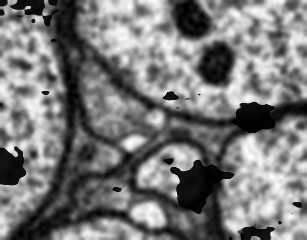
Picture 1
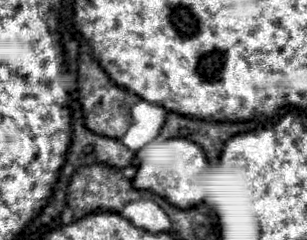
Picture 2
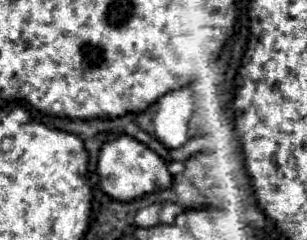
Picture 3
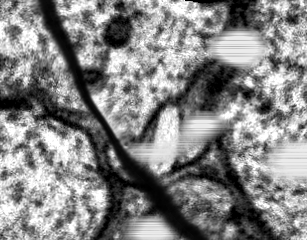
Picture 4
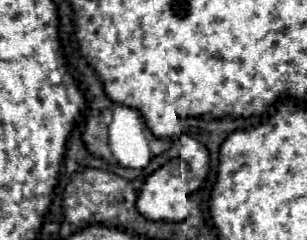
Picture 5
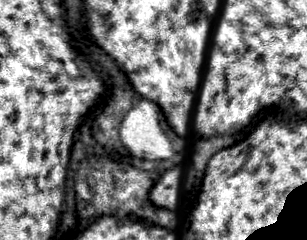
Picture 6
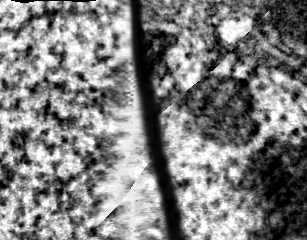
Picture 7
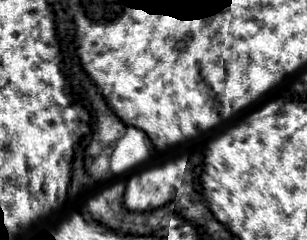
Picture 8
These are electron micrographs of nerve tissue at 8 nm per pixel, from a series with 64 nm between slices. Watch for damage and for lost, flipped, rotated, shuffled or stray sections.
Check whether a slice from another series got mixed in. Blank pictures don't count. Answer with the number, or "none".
7

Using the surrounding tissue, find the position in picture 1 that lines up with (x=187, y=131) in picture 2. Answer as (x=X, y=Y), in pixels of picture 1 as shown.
(x=188, y=135)

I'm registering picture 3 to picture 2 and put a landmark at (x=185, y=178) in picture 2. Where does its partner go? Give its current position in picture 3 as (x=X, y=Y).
(x=121, y=173)

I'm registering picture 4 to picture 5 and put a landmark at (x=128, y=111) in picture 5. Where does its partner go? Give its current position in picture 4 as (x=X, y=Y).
(x=167, y=111)

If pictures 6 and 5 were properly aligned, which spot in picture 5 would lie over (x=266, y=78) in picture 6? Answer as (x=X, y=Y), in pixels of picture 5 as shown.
(x=277, y=71)

